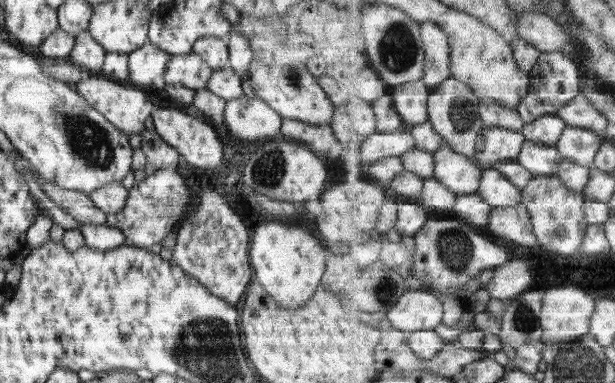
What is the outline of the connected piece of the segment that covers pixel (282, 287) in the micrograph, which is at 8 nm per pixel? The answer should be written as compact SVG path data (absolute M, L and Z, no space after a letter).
M268 222L254 230L249 261L256 280L280 306L304 306L316 292L325 271L325 260L332 248L318 242L308 231L295 225Z

